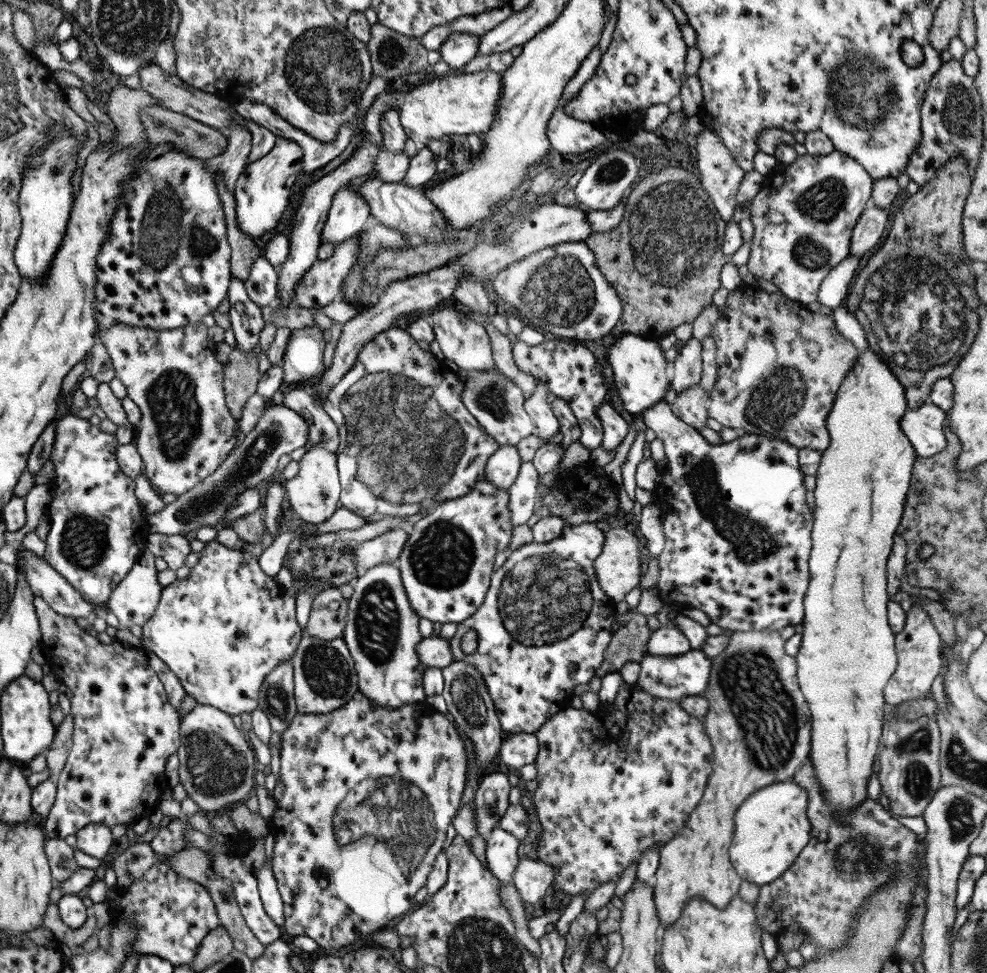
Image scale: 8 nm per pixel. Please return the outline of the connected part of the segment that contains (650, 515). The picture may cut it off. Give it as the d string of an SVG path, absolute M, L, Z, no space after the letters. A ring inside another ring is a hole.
M650 503L642 507L642 515L638 524L640 534L646 538L648 543L648 554L654 559L658 559L663 552L665 545L665 535L661 522L661 512L658 503Z

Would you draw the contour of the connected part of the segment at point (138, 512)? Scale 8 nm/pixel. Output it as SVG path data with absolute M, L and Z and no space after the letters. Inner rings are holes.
M66 415L56 426L56 440L52 444L50 460L54 463L54 498L47 514L52 522L46 538L44 560L64 577L90 603L107 603L119 582L136 565L147 550L148 525L146 510L135 495L135 482L122 472L116 462L119 442L113 433L103 432L88 419Z

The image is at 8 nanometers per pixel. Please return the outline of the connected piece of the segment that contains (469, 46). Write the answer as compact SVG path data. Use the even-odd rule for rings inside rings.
M453 32L440 48L441 60L452 68L458 69L479 56L480 44L481 40L478 35L468 32Z

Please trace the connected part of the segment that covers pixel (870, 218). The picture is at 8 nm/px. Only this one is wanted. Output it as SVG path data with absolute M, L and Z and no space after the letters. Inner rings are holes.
M868 204L862 211L852 231L849 256L860 256L870 252L890 226L890 212L880 210L876 204Z

